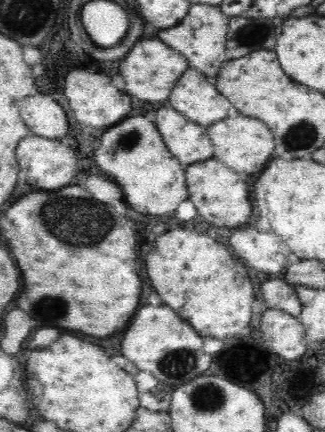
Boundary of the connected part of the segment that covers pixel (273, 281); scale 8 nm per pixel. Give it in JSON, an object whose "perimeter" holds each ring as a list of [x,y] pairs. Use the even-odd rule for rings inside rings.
{"perimeter":[[[280,275],[270,276],[261,282],[259,292],[269,309],[279,309],[298,318],[301,307],[299,297],[296,295],[294,287],[287,283],[283,277]]]}

